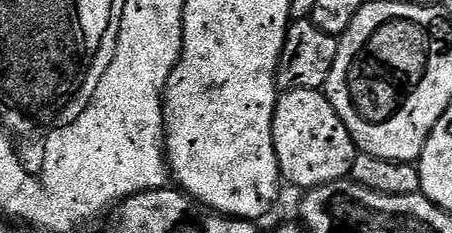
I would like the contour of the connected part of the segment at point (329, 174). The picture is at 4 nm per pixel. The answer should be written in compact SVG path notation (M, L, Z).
M320 90L286 91L278 98L273 114L273 144L282 180L300 189L350 178L359 154L341 114L330 105L329 95Z

